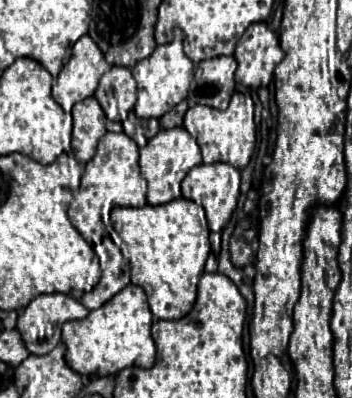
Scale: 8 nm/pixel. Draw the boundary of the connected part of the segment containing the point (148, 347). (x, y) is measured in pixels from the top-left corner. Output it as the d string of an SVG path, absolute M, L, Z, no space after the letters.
M129 284L107 304L91 310L83 320L63 324L63 344L67 346L67 364L89 378L111 376L127 366L151 368L155 364L155 342L151 338L153 316L141 286Z

